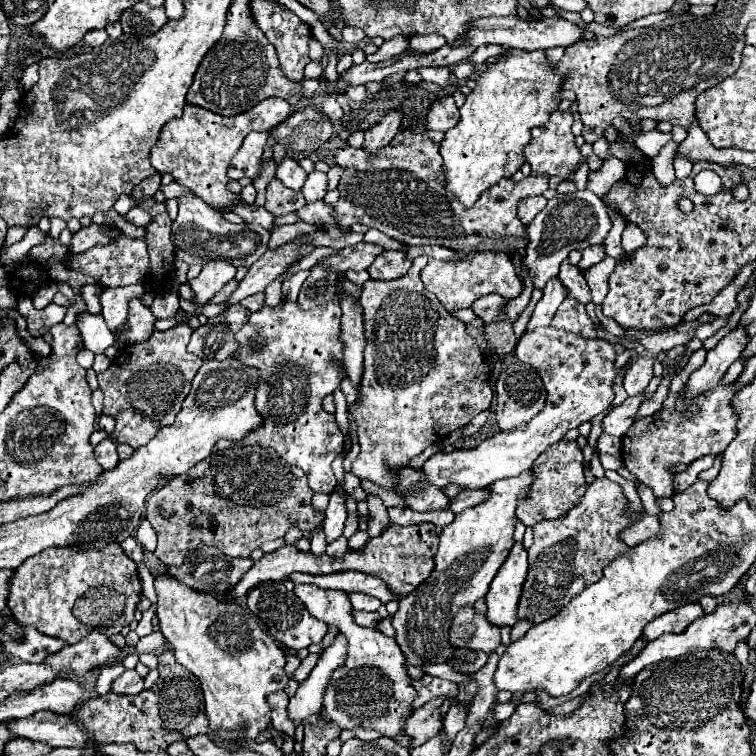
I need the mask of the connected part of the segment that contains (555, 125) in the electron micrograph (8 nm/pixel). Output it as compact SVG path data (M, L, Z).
M552 112L550 120L542 126L536 126L530 130L530 142L524 148L524 156L526 162L530 162L532 166L532 176L560 176L560 178L570 178L570 174L584 162L584 156L580 154L580 150L574 144L574 134L572 134L572 112Z

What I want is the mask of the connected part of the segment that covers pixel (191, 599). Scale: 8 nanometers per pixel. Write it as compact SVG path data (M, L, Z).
M166 570L154 580L158 592L160 632L172 646L176 660L188 668L202 684L206 716L210 728L236 730L242 722L248 724L246 740L270 728L270 708L266 694L284 690L288 676L284 672L284 650L260 628L258 616L236 602L222 602L210 594L198 594L180 584Z

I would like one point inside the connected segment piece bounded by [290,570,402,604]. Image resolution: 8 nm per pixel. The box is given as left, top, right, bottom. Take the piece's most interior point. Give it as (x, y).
(347, 581)

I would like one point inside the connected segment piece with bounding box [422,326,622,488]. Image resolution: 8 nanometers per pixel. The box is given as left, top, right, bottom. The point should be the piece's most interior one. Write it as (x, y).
(578, 374)

